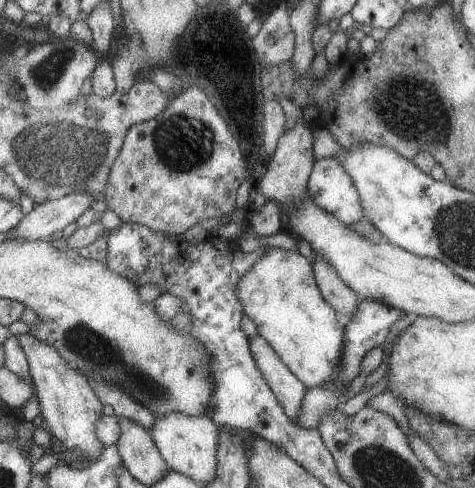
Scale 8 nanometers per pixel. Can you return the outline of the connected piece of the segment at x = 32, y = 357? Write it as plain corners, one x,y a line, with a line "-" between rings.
29,332
18,334
16,340
29,366
30,379
38,398
43,428
65,449
70,448
72,452
80,454
84,458
81,465
87,466
93,463
105,447
98,442
94,432
94,422
102,413
100,409
102,405
96,398
96,394
90,390
86,378
82,376
82,373
78,374
76,369
69,367
49,344
36,340

